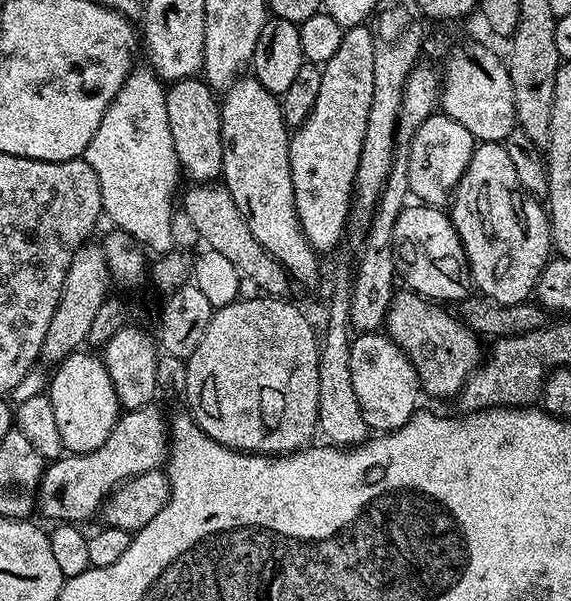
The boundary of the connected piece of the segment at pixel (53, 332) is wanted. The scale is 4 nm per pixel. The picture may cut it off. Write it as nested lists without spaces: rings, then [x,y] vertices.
[[[90,241],[81,247],[71,261],[65,278],[65,288],[59,297],[59,305],[55,309],[55,317],[51,317],[51,325],[47,325],[47,337],[41,346],[40,362],[56,365],[62,363],[69,355],[82,350],[86,346],[91,325],[95,321],[95,313],[99,313],[99,305],[110,298],[109,283],[111,276],[105,264],[105,249],[100,242]]]

